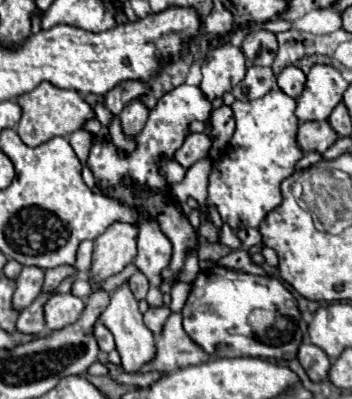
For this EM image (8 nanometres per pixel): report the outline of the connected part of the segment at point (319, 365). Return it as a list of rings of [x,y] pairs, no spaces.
[[[302,344],[298,350],[298,360],[302,368],[308,372],[308,378],[312,382],[324,382],[328,380],[330,372],[330,358],[324,354],[324,350],[316,348],[314,344]]]

